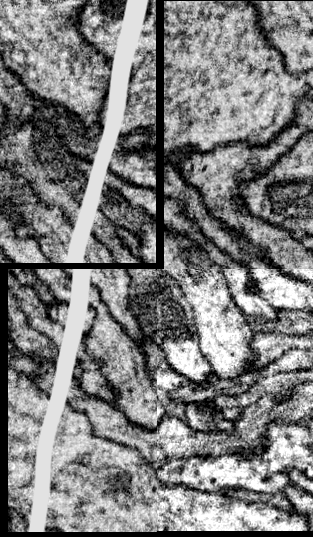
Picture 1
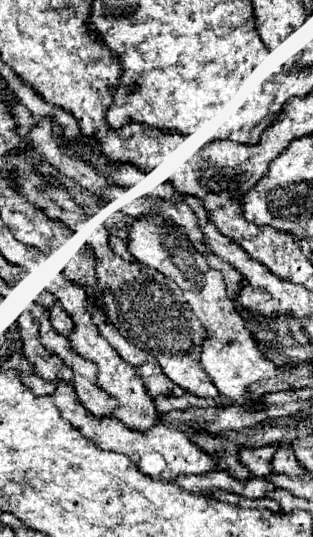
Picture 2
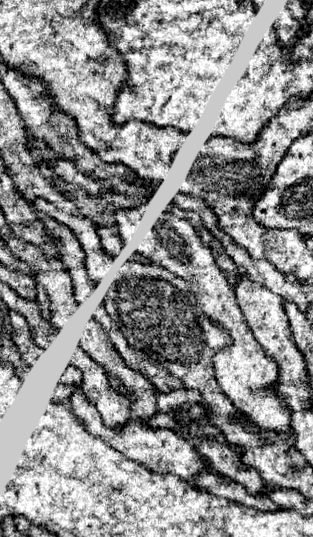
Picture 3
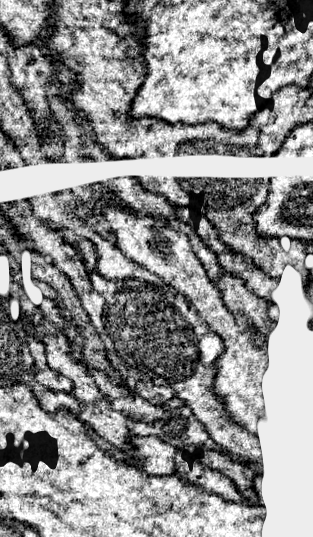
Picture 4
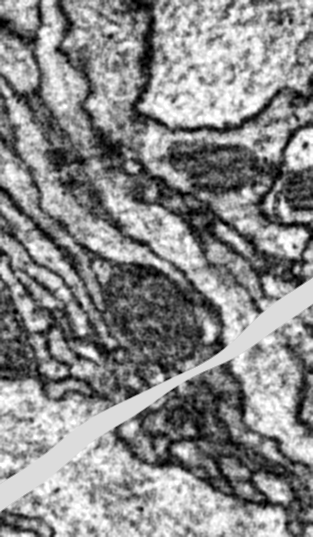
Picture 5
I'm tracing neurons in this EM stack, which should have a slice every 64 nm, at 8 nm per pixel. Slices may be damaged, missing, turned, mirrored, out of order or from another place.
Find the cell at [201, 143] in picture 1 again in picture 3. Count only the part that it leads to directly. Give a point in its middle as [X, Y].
[201, 63]

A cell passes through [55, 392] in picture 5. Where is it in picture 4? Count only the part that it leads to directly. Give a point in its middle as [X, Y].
[51, 401]

